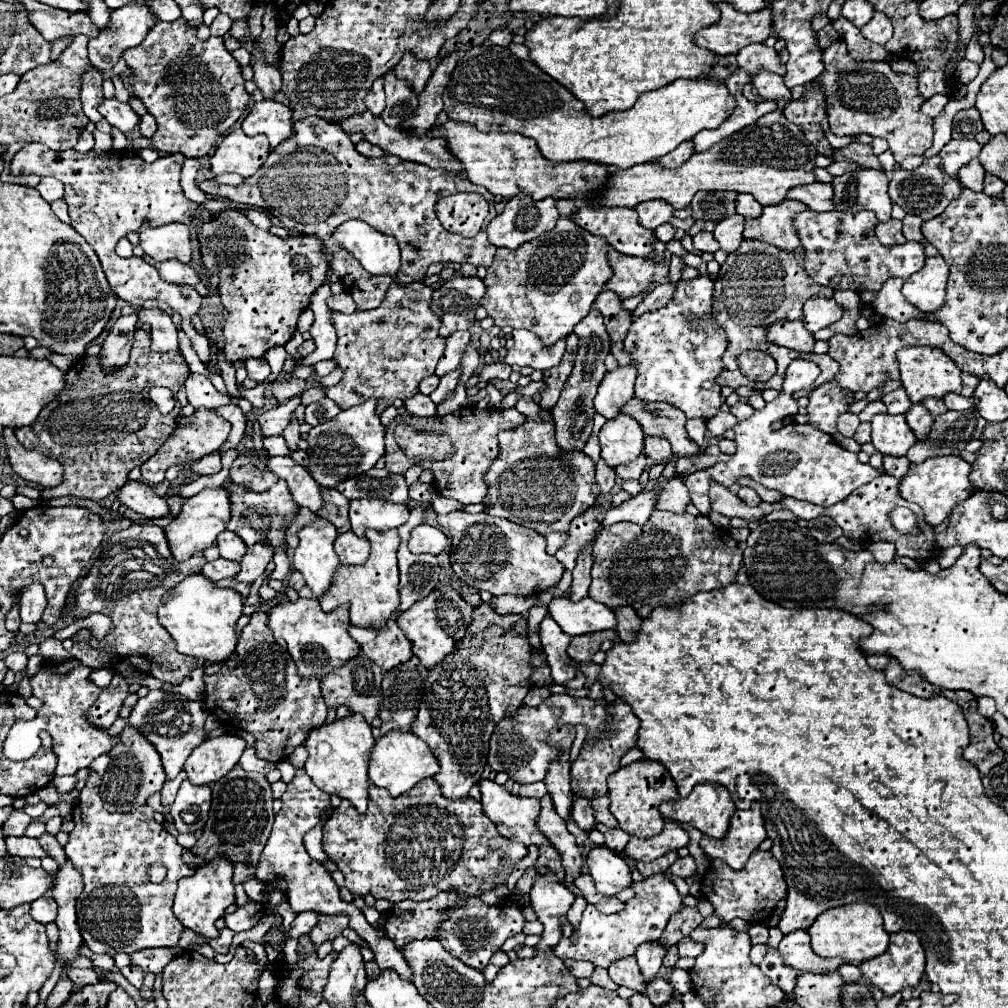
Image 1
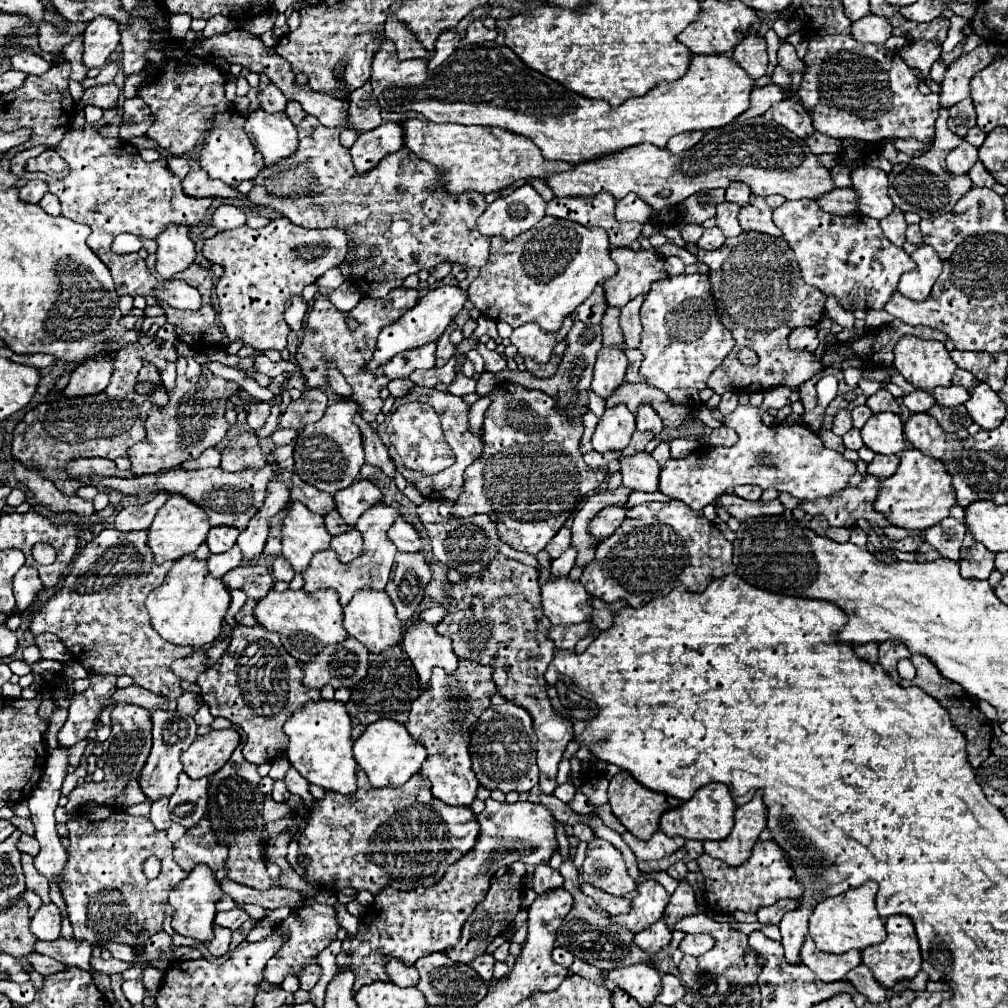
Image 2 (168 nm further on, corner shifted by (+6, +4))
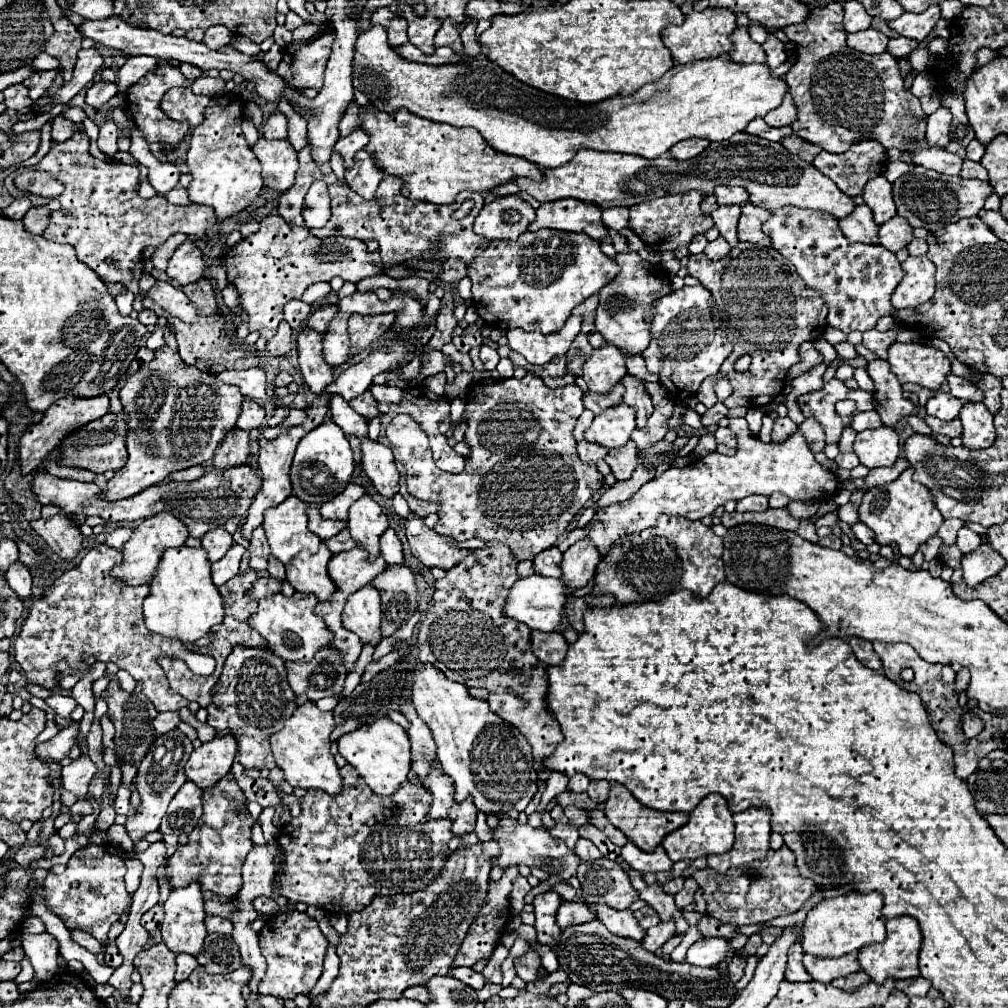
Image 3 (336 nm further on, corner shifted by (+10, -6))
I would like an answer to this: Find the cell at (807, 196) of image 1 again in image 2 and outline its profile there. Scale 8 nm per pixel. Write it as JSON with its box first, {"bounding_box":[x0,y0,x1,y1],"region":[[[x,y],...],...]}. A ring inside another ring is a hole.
{"bounding_box":[816,188,858,216],"region":[[[836,188],[836,190],[832,190],[826,196],[822,196],[816,202],[830,214],[852,216],[852,214],[858,214],[856,200],[858,200],[858,196],[856,196],[856,192],[852,188]]]}

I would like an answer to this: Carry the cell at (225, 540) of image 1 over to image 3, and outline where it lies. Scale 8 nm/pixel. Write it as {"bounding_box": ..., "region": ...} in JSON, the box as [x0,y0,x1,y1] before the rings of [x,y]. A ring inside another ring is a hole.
{"bounding_box":[202,528,234,562],"region":[[[222,528],[210,530],[210,532],[206,532],[206,534],[202,536],[202,548],[206,550],[210,562],[220,560],[220,558],[230,550],[232,544],[234,544],[232,536],[230,536],[226,530],[222,530]]]}

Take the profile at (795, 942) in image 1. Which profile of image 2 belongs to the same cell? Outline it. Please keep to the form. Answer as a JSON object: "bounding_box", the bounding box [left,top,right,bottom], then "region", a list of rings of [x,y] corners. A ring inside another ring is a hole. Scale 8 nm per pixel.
{"bounding_box":[800,938,862,982],"region":[[[806,938],[806,942],[802,944],[800,958],[802,958],[802,964],[808,966],[824,982],[842,980],[846,972],[850,972],[862,962],[858,950],[850,950],[844,954],[828,954],[818,950],[810,938]]]}

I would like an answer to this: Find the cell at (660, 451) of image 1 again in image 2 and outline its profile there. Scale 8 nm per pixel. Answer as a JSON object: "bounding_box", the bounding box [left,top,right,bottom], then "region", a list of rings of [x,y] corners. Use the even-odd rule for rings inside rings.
{"bounding_box":[636,404,664,434],"region":[[[642,404],[642,408],[638,408],[638,412],[636,412],[636,426],[638,426],[640,432],[652,430],[652,432],[660,434],[664,430],[664,424],[662,424],[660,416],[648,404]]]}

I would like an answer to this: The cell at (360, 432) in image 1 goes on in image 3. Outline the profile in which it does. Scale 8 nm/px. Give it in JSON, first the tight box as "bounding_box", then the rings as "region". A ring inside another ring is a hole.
{"bounding_box":[290,420,354,506],"region":[[[334,420],[324,422],[298,442],[296,456],[290,470],[292,494],[304,502],[314,502],[320,506],[336,498],[350,484],[352,472],[354,472],[354,452],[350,448],[348,438],[344,436],[344,432]]]}

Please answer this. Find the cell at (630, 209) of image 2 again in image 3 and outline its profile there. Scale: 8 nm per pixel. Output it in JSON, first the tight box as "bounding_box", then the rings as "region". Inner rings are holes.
{"bounding_box":[602,206,628,230],"region":[[[616,206],[616,208],[604,210],[602,220],[612,230],[624,230],[624,228],[628,228],[628,208],[626,206]]]}

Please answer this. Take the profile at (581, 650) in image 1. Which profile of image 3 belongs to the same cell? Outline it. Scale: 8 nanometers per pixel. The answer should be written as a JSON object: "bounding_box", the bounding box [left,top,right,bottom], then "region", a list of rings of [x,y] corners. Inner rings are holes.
{"bounding_box":[532,632,568,664],"region":[[[532,632],[532,650],[544,664],[560,664],[566,658],[568,642],[560,632],[554,634],[538,634]]]}

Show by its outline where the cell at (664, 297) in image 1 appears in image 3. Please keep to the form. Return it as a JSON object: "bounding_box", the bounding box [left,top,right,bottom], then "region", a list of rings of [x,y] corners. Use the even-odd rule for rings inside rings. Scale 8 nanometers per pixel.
{"bounding_box":[622,352,656,380],"region":[[[622,352],[624,358],[626,358],[626,366],[628,366],[628,374],[636,376],[636,378],[642,378],[642,380],[656,380],[644,366],[644,358],[640,354],[628,354],[628,352]]]}

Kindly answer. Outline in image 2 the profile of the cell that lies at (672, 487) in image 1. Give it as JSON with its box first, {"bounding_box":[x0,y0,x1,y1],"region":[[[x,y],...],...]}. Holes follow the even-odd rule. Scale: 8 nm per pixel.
{"bounding_box":[620,452,660,492],"region":[[[648,452],[620,458],[620,472],[624,476],[624,486],[632,490],[642,490],[642,492],[658,490],[660,466]]]}

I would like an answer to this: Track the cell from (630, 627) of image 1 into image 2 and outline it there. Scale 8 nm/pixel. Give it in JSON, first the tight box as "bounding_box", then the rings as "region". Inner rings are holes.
{"bounding_box":[590,596,626,630],"region":[[[590,596],[590,606],[594,608],[594,616],[592,616],[592,624],[598,628],[598,630],[608,630],[612,626],[612,616],[616,610],[624,608],[626,602],[624,600],[618,600],[614,604],[606,604],[598,598],[592,598]]]}

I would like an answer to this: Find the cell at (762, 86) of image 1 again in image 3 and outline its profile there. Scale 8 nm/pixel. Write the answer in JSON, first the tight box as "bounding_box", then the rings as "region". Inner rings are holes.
{"bounding_box":[728,26,766,64],"region":[[[744,26],[736,28],[736,32],[732,34],[732,42],[734,42],[734,46],[728,52],[732,62],[738,62],[738,64],[754,64],[754,62],[762,64],[762,62],[766,62],[764,48],[748,36],[748,30]]]}

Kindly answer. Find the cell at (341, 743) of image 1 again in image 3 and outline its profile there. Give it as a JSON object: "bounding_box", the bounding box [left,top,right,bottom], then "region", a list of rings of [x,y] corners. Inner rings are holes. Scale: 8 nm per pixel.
{"bounding_box":[270,702,342,796],"region":[[[306,702],[296,708],[296,712],[286,720],[284,728],[270,738],[272,754],[276,764],[282,768],[284,778],[294,788],[318,788],[330,796],[338,796],[342,792],[342,776],[330,752],[330,734],[336,722],[332,712],[322,712],[314,702]]]}

